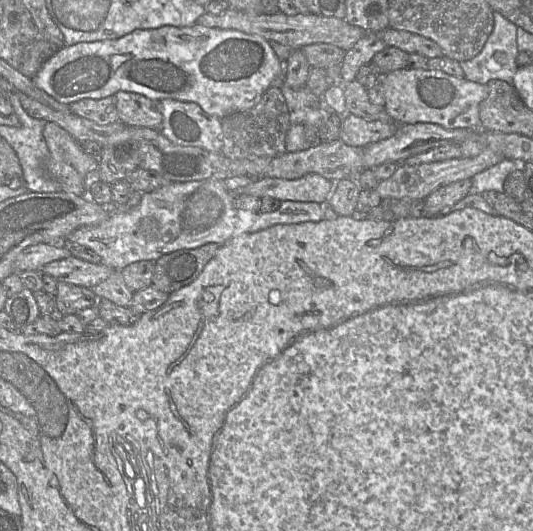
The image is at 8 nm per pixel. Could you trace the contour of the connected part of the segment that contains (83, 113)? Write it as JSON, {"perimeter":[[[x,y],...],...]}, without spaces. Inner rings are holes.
{"perimeter":[[[115,96],[94,100],[91,98],[76,101],[70,111],[99,125],[110,125],[118,121]]]}

